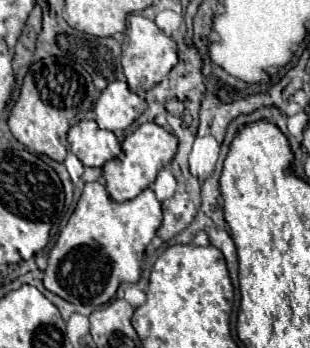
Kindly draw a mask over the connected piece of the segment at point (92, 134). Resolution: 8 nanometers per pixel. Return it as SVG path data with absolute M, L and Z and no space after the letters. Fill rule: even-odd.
M81 120L69 128L69 150L83 162L83 166L101 168L107 160L119 156L121 144L109 130L101 130L93 120Z

